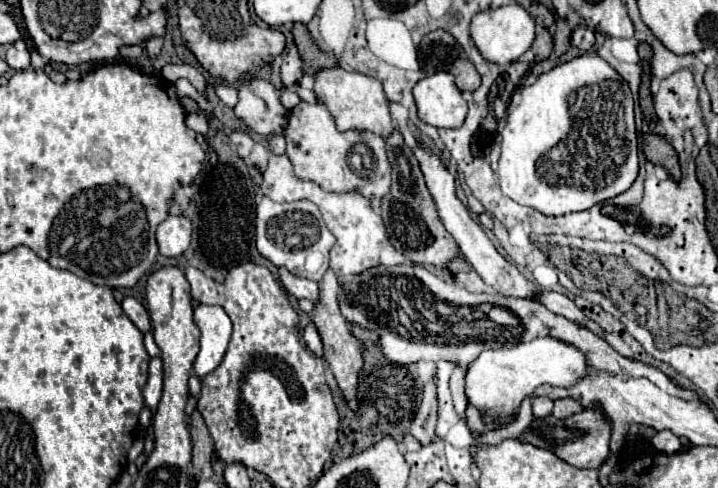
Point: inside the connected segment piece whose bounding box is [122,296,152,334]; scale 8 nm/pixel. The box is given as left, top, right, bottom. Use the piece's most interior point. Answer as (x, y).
(134, 310)

